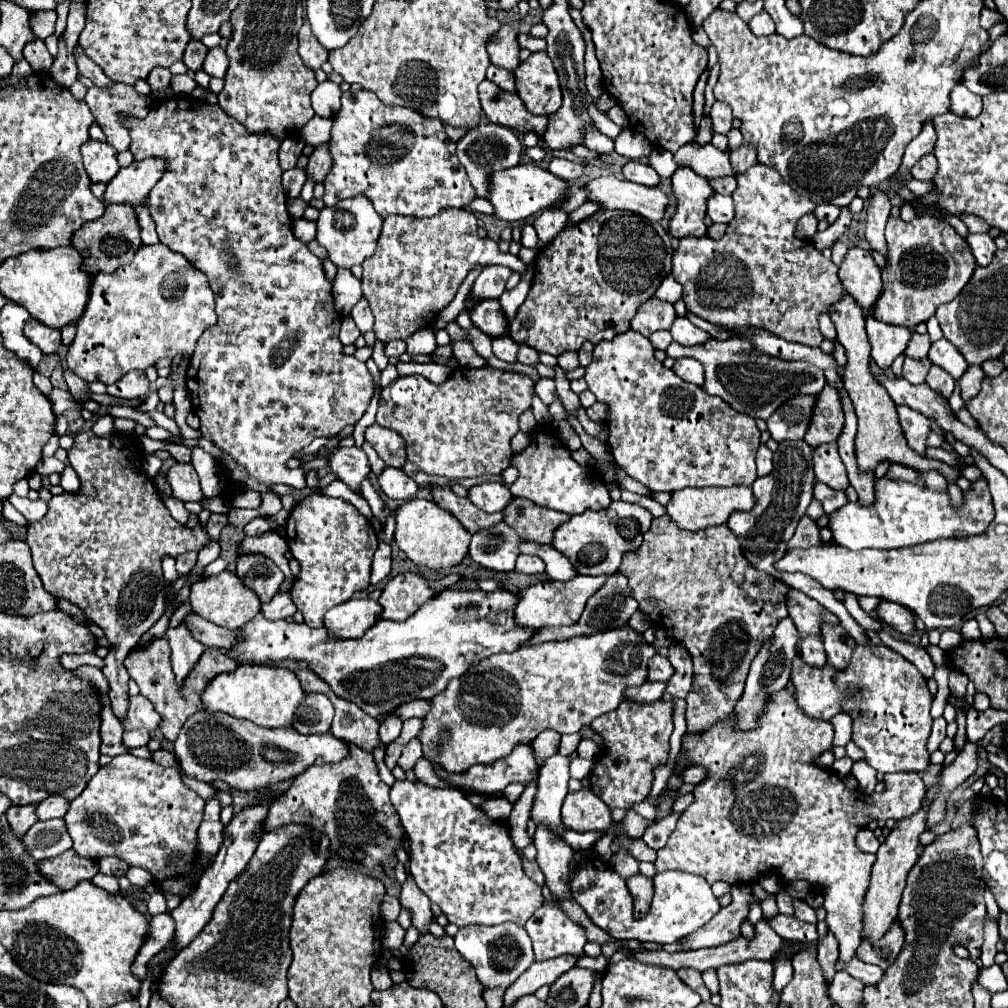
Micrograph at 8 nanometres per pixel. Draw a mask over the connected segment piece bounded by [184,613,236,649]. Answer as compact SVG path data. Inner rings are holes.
M190 613L184 623L190 627L192 635L196 640L200 641L206 647L216 647L216 649L228 649L228 645L232 645L232 637L236 637L236 631L218 627L210 621L204 621L202 617L198 617L196 613Z

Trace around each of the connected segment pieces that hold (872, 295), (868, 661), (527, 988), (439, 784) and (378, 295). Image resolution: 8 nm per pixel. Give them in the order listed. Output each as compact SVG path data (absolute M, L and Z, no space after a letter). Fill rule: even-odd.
M860 247L848 249L838 267L838 279L842 281L846 293L852 295L864 311L872 309L882 291L880 267L874 263L870 251Z
M882 643L872 649L856 645L848 669L832 669L828 663L820 669L812 669L800 655L796 655L790 679L796 703L808 713L808 717L830 721L840 711L852 717L852 741L866 753L868 765L876 771L922 773L930 765L926 739L930 737L932 727L932 695L920 671L896 651Z
M564 955L564 957L556 957L556 959L548 959L548 961L534 961L528 971L524 971L518 981L514 985L510 985L506 989L504 995L504 1005L510 1007L516 999L520 999L522 995L530 995L536 989L540 989L542 985L552 985L562 973L566 973L568 969L572 969L576 965L576 961L582 957L580 955Z
M421 757L415 767L414 767L414 773L416 777L421 780L423 783L430 787L435 788L454 788L453 785L451 785L449 782L445 780L441 780L435 773L432 768L431 763Z
M442 209L438 215L428 219L416 219L416 217L402 217L402 215L388 215L384 219L382 235L378 239L376 251L372 257L368 257L362 267L362 295L368 299L370 309L374 313L374 333L380 343L388 343L394 339L406 341L412 333L416 333L422 327L430 327L440 313L456 295L458 287L466 279L466 275L474 267L490 267L490 265L504 265L516 273L524 273L526 265L516 255L502 253L498 249L498 243L478 237L478 225L476 215L466 209Z

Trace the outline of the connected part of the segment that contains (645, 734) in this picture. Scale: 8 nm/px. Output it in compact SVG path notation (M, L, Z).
M658 699L654 703L624 701L612 713L604 713L590 723L592 731L596 731L604 741L604 749L596 755L592 765L590 787L610 809L616 807L630 809L632 805L646 801L654 781L654 769L658 765L666 765L668 761L670 735L674 731L672 715L674 715L672 701L664 699Z

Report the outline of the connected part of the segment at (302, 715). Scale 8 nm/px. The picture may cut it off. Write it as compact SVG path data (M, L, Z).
M310 693L300 701L294 713L292 727L296 727L298 733L304 735L328 733L332 717L334 717L334 707L330 699L322 693Z

